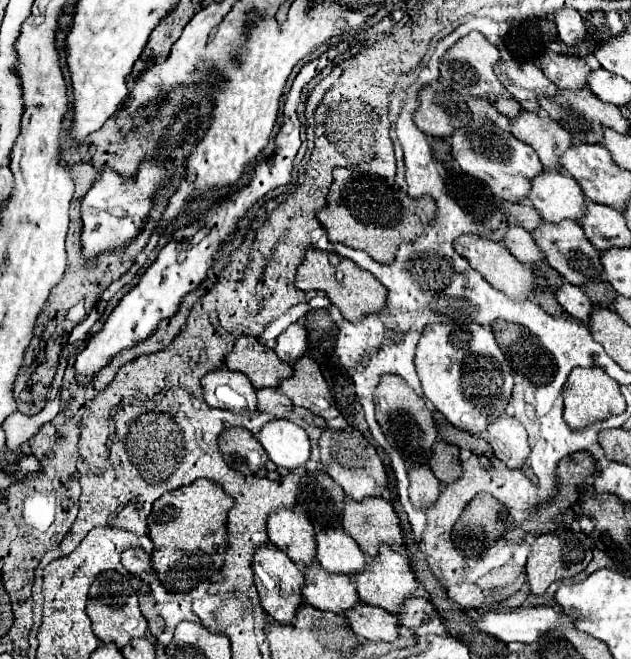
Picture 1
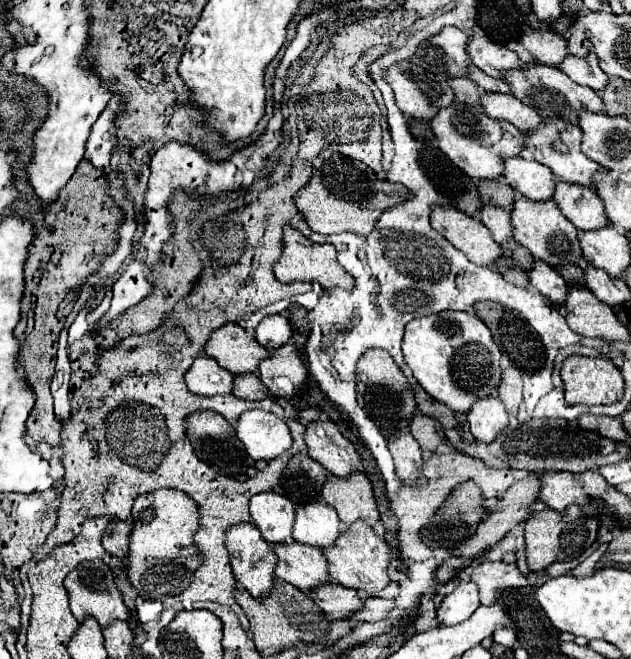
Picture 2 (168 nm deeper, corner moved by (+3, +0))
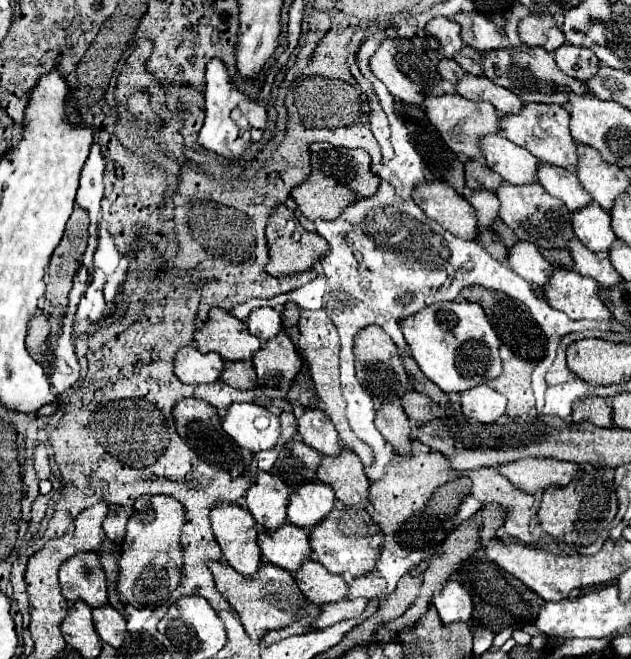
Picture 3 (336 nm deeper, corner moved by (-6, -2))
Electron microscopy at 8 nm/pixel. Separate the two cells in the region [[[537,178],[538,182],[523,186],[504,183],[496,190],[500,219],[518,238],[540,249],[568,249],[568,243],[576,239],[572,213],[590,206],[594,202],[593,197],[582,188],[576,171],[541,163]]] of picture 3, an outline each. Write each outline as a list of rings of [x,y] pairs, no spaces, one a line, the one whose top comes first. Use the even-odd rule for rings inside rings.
[[[541,163],[537,173],[538,183],[544,190],[565,203],[570,212],[583,210],[594,202],[591,194],[582,188],[576,171]]]
[[[534,182],[514,186],[504,183],[496,190],[496,198],[499,198],[500,203],[500,219],[518,238],[540,249],[568,249],[568,243],[576,239],[572,229],[572,212],[562,200],[546,192],[542,184]]]

